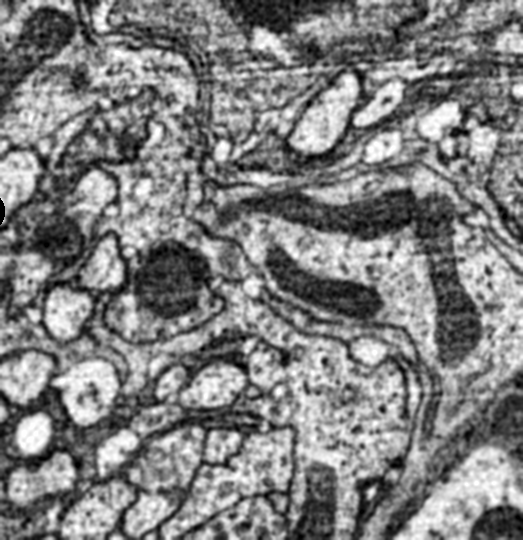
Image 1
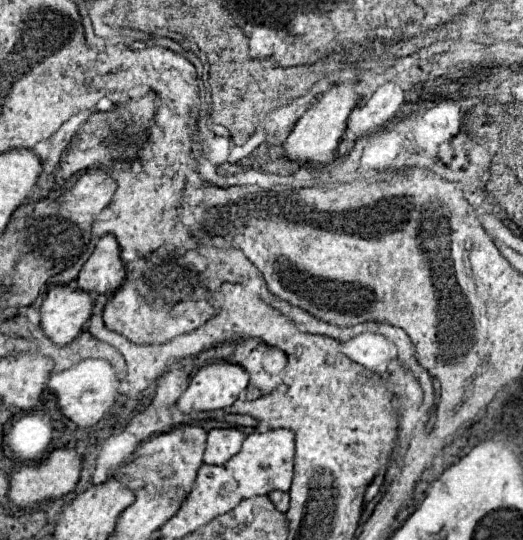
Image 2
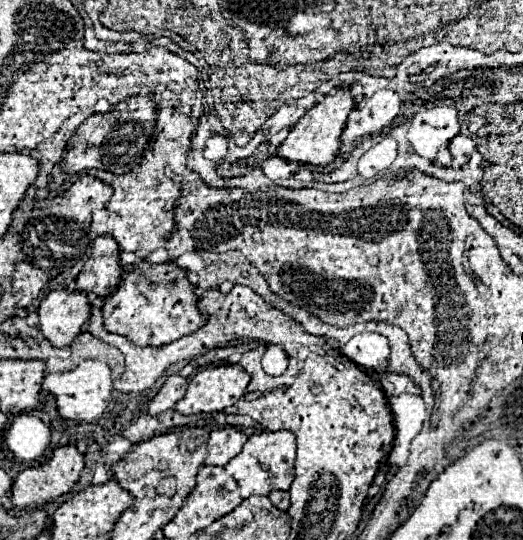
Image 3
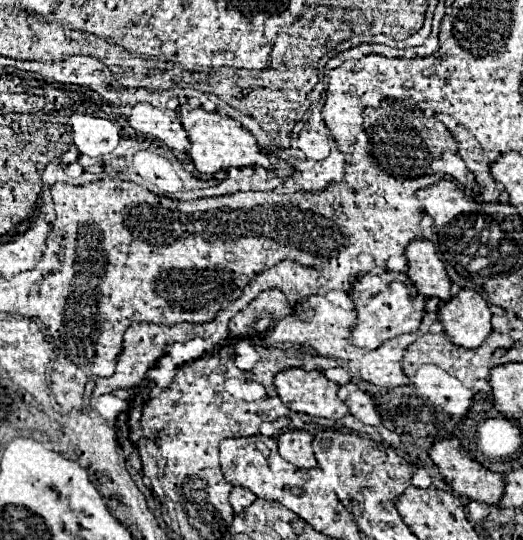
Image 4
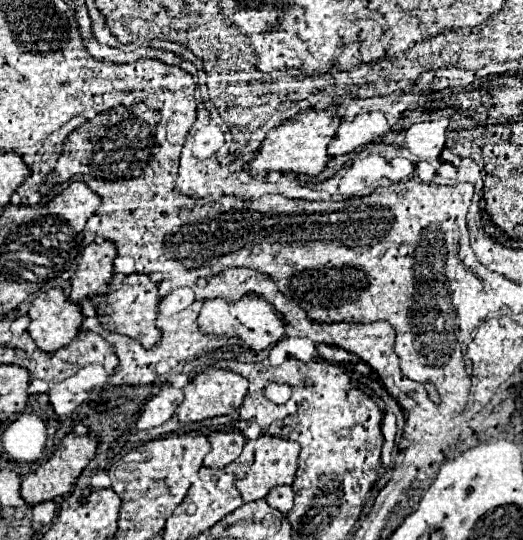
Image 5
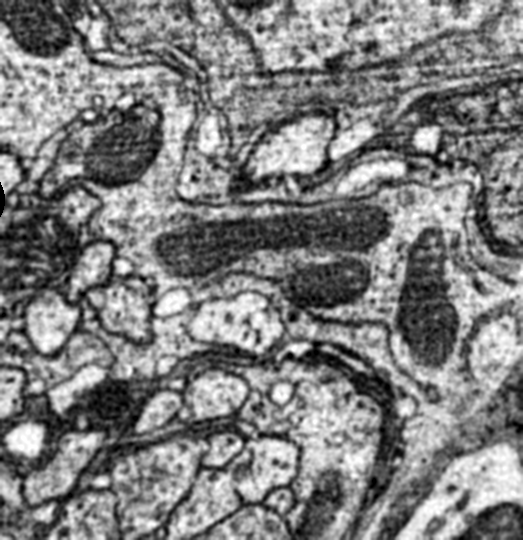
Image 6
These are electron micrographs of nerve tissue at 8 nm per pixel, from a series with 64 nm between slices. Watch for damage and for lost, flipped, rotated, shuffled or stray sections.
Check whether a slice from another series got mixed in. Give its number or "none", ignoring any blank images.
none

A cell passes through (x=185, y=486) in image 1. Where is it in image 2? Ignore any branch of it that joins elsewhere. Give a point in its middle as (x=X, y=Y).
(x=162, y=474)

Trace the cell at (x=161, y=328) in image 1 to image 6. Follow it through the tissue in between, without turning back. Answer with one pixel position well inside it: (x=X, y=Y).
(x=124, y=307)

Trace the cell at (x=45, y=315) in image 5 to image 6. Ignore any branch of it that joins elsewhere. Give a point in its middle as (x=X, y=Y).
(x=51, y=320)

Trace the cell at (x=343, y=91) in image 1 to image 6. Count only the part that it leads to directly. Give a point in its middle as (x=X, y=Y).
(x=297, y=148)

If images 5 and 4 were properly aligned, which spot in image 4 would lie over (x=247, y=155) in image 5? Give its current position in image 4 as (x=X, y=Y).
(x=275, y=155)

